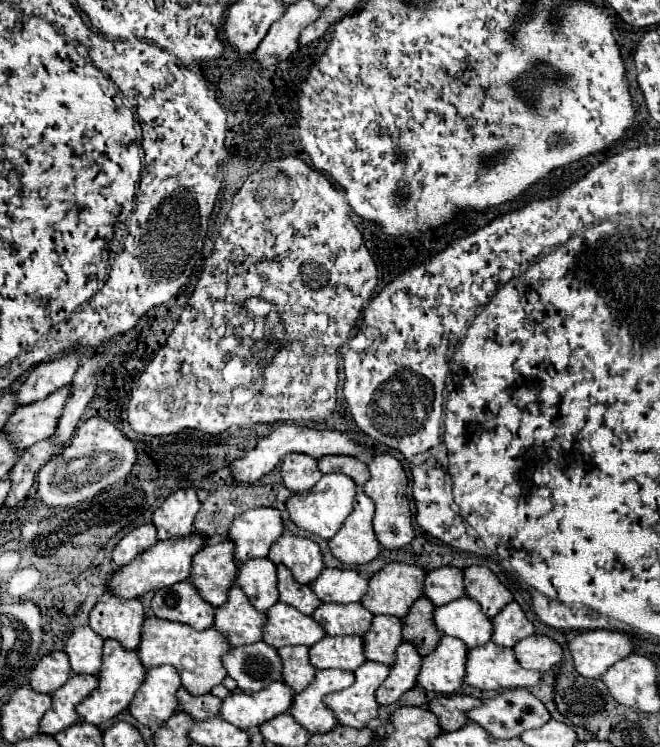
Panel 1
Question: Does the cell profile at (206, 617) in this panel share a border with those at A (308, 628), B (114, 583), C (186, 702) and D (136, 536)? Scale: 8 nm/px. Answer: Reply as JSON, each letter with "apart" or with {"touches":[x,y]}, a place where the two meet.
{"A":"apart","B":{"touches":[171,585]},"C":"apart","D":"apart"}

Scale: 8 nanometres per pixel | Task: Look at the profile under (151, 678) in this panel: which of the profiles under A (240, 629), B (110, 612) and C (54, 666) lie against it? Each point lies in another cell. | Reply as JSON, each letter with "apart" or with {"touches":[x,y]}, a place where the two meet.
{"A":"apart","B":"apart","C":"apart"}

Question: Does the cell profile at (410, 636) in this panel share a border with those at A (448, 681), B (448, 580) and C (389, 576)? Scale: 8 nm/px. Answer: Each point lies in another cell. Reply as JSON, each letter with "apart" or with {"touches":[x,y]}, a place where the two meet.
{"A":{"touches":[433,648]},"B":{"touches":[429,600]},"C":{"touches":[411,606]}}

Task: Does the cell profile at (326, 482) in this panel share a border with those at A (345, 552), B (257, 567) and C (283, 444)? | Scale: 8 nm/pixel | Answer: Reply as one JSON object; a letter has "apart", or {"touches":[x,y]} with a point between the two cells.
{"A":{"touches":[346,517]},"B":"apart","C":"apart"}

